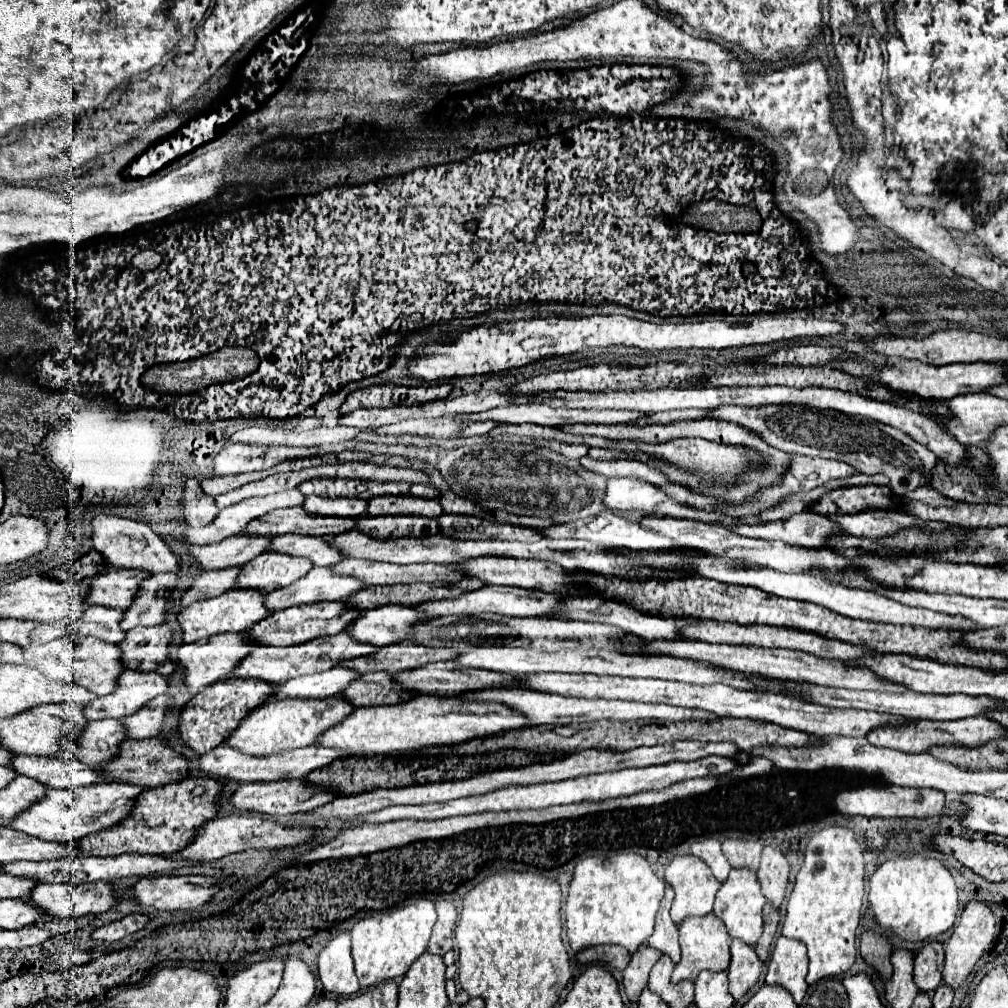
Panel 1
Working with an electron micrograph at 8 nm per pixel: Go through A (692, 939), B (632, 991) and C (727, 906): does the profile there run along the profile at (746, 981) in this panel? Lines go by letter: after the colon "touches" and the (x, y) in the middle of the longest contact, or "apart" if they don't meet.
A: touches (729, 954)
B: apart
C: touches (743, 941)

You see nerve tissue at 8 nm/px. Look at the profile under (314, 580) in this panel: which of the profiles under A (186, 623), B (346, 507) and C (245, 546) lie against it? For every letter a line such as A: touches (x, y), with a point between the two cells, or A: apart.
A: touches (265, 605)
B: apart
C: apart

